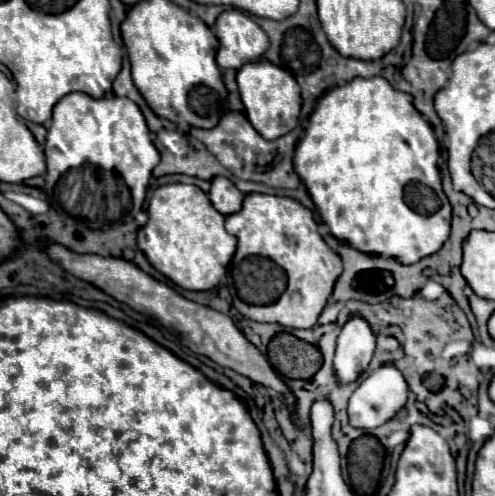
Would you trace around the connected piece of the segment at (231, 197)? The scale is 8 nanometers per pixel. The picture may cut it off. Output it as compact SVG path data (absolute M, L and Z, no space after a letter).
M217 177L211 181L211 191L209 191L209 199L213 203L213 207L217 211L221 211L223 215L231 215L237 213L243 205L243 193L225 177Z

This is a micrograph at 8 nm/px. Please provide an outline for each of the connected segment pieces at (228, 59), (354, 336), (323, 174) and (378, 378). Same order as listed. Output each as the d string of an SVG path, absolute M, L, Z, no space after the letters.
M227 9L217 17L215 33L219 39L217 65L221 69L239 69L245 63L263 59L269 47L265 31L239 9Z
M349 319L337 339L337 351L333 357L333 369L339 383L351 383L367 369L375 351L375 335L369 331L365 319Z
M357 77L349 83L345 83L343 87L333 87L329 89L317 103L315 111L309 117L309 127L305 129L305 135L301 137L301 141L297 143L295 149L295 171L301 177L301 181L305 183L315 207L321 213L321 219L329 225L331 233L339 239L339 241L347 241L351 247L355 247L357 251L369 253L369 255L383 255L383 257L393 257L405 265L417 263L419 259L437 253L445 239L449 237L451 231L451 203L445 197L442 189L442 180L439 169L437 169L437 159L439 159L439 143L435 139L435 133L431 129L431 125L421 117L421 113L413 107L413 97L401 91L395 91L387 79L383 77Z
M393 365L379 367L353 391L349 399L349 425L357 429L373 429L387 423L407 403L407 383L401 371Z

